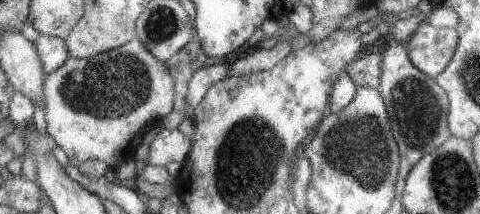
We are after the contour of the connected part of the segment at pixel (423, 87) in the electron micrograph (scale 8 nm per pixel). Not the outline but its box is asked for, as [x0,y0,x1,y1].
[378,43,452,196]

